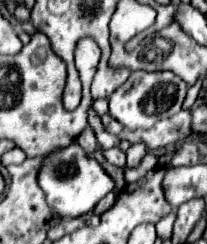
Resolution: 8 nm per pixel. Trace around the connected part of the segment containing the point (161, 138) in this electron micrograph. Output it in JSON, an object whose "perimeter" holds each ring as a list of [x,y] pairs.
{"perimeter":[[[178,112],[176,116],[158,122],[150,130],[136,130],[136,132],[122,130],[120,138],[130,140],[132,144],[144,142],[150,150],[156,150],[156,148],[178,144],[186,140],[188,134],[190,134],[190,112]]]}

